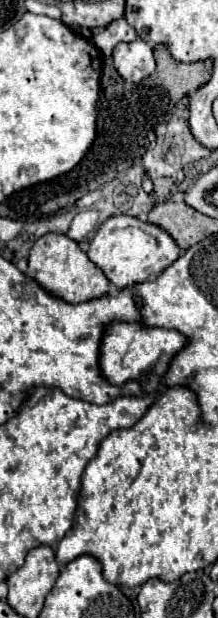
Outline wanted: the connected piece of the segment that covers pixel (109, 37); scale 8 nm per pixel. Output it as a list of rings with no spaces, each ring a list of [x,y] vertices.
[[[117,19],[111,25],[107,25],[101,33],[93,37],[93,43],[107,55],[117,43],[121,41],[135,41],[139,35],[137,31],[127,23],[127,19]]]

